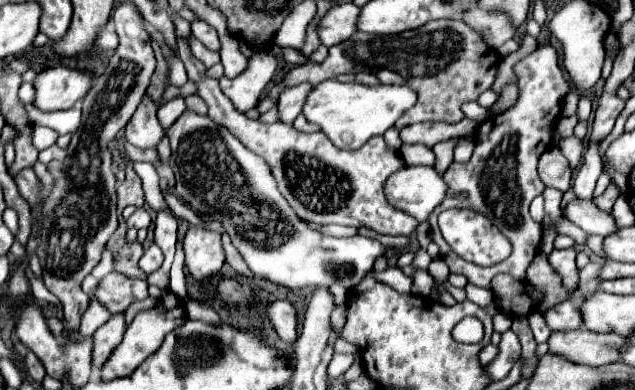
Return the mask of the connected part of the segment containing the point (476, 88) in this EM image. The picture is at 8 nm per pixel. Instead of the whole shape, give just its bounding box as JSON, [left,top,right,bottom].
[284,20,500,128]

